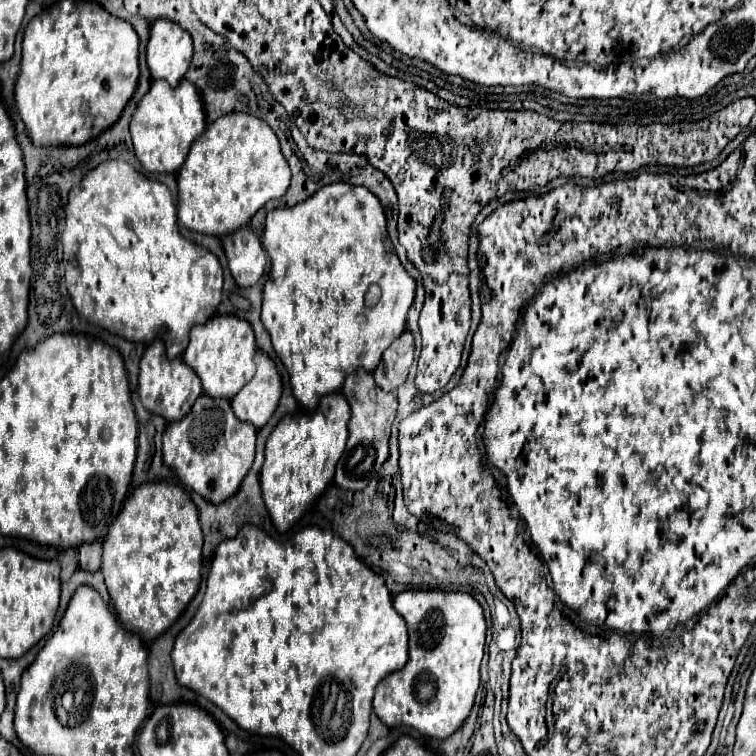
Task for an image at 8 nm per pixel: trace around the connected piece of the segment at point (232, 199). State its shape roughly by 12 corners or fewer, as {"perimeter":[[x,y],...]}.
{"perimeter":[[251,114],[209,124],[177,172],[177,224],[225,236],[291,182]]}

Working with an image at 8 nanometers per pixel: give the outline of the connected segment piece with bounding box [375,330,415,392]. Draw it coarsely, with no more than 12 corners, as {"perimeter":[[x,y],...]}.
{"perimeter":[[405,330],[383,352],[377,384],[395,392],[413,362],[413,336]]}

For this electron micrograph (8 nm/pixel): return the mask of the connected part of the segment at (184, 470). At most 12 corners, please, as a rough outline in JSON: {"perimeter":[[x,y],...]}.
{"perimeter":[[201,394],[163,434],[163,460],[217,504],[255,458],[253,424]]}

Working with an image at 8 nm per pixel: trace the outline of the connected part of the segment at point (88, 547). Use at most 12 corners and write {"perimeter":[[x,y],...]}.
{"perimeter":[[101,542],[79,546],[79,568],[101,570]]}

